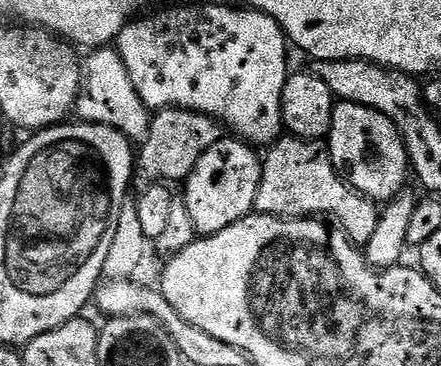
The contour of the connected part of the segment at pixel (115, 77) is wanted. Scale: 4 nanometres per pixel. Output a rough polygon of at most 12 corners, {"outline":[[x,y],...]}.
{"outline":[[114,47],[84,61],[76,106],[91,125],[145,141],[152,113]]}

